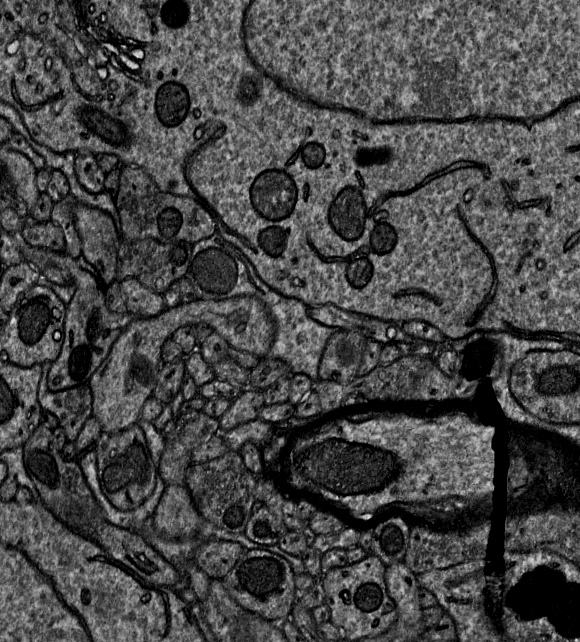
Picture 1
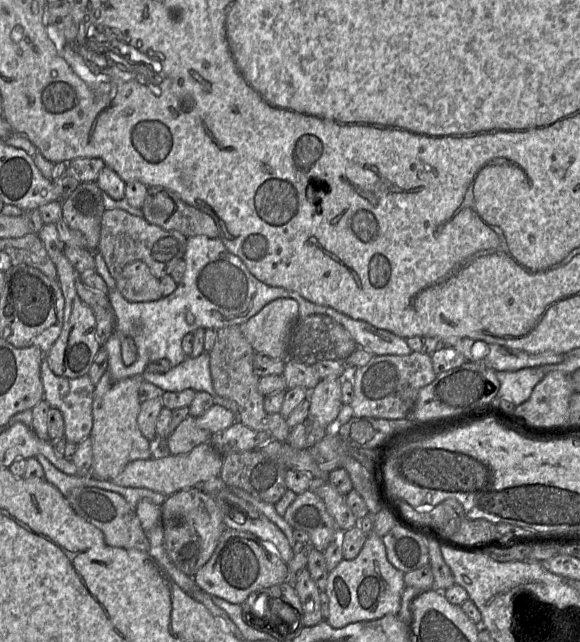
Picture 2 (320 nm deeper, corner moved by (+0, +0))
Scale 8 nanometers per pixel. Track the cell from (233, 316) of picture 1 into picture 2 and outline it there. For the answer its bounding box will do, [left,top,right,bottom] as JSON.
[90,372,155,480]

